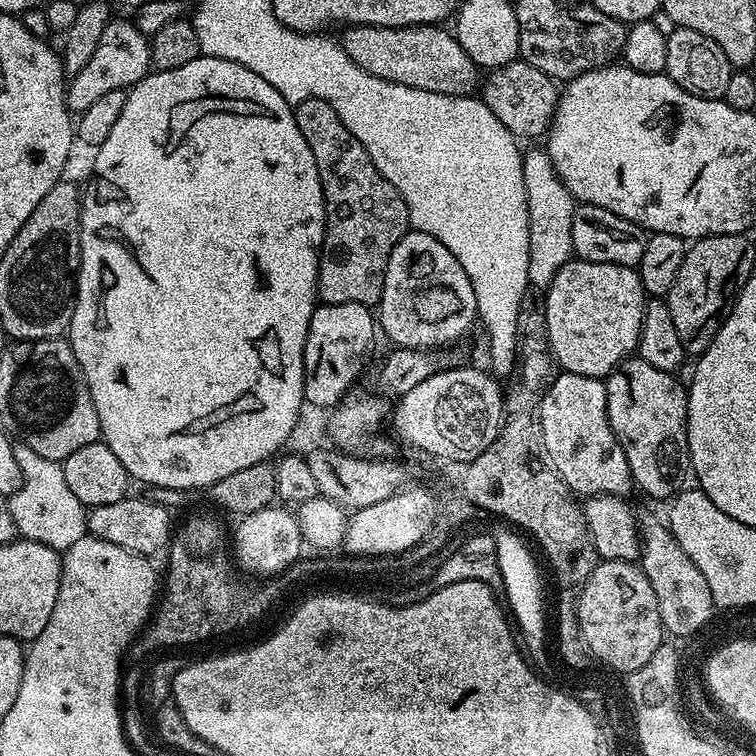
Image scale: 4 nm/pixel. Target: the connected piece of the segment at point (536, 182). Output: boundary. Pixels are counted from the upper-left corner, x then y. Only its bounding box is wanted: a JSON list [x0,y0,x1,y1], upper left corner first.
[523,149,576,289]

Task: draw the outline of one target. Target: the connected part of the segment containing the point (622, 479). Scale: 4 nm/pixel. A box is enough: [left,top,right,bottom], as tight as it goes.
[538,371,634,498]

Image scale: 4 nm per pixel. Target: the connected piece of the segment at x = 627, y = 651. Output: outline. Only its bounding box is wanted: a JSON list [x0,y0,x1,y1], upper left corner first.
[575,560,665,672]

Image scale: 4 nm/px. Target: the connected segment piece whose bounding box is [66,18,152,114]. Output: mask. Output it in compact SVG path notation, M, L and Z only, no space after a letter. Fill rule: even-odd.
M131 19L109 20L106 30L102 30L98 50L94 50L90 62L86 62L86 66L82 66L82 70L78 70L78 74L67 81L66 99L69 112L84 112L97 98L102 98L102 94L110 94L110 90L131 89L132 85L148 75L151 68L152 50L149 37L140 33Z

